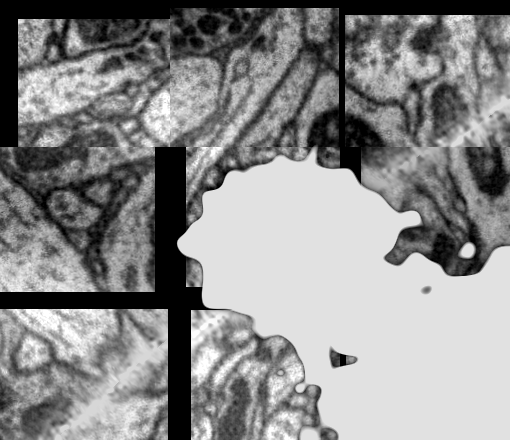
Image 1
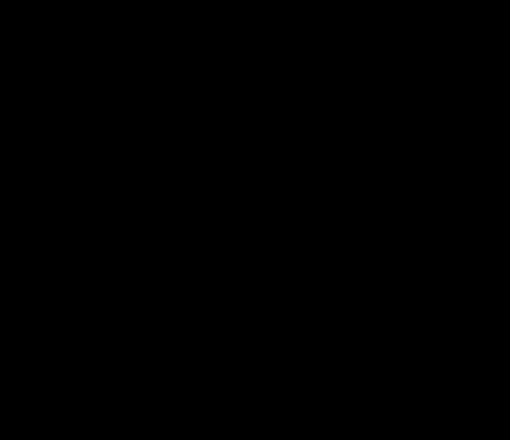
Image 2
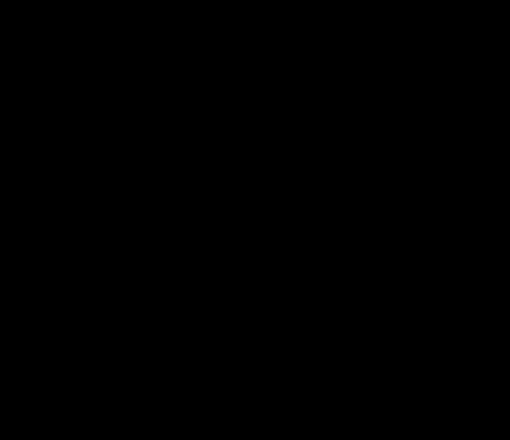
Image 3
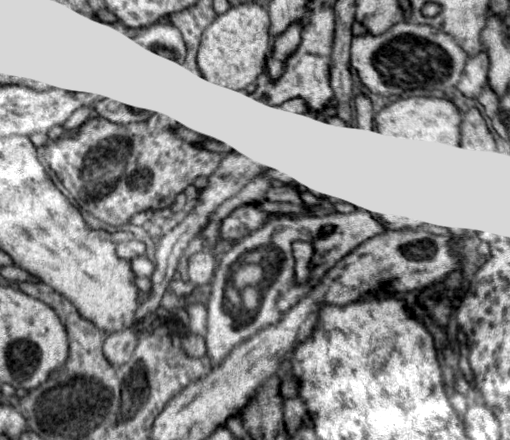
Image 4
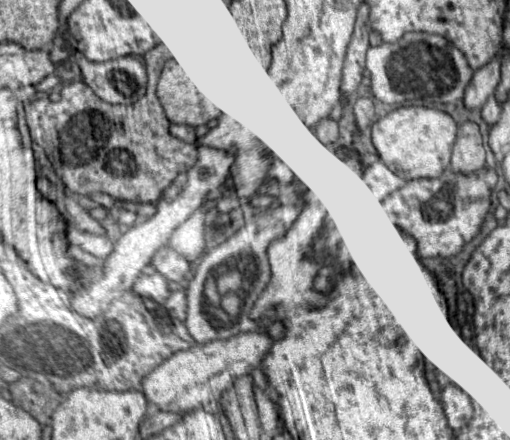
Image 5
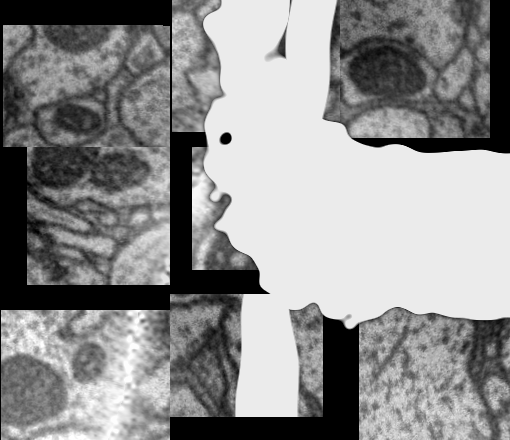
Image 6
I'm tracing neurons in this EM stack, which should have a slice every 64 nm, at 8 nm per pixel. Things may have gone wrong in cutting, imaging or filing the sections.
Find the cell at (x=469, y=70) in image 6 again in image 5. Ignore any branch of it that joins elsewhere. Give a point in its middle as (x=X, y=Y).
(x=485, y=81)

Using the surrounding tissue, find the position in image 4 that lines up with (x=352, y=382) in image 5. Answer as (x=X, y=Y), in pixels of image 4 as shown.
(x=375, y=389)

